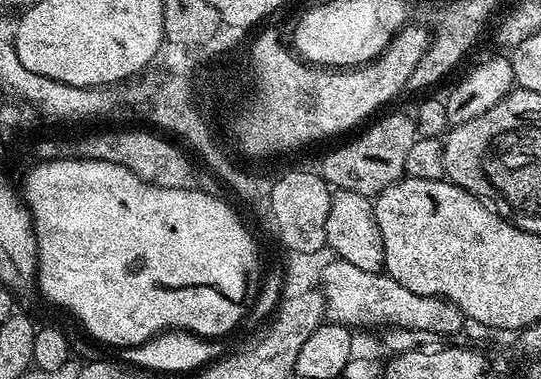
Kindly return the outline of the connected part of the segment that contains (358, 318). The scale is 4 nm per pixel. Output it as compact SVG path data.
M335 257L327 264L321 276L320 289L326 297L326 318L349 328L356 326L382 326L393 328L402 326L408 330L427 330L433 334L449 336L461 328L464 323L462 310L456 308L446 298L432 298L408 292L389 274L364 272L356 264L348 264L344 259Z

